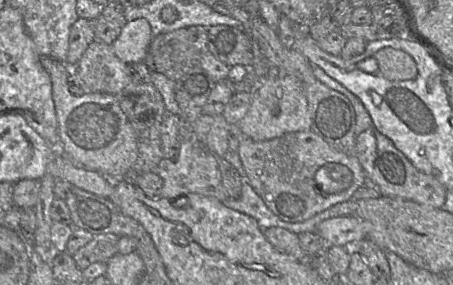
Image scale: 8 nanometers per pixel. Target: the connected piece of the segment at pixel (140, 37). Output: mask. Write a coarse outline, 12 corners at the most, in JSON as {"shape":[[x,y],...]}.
{"shape":[[127,21],[111,46],[122,62],[143,62],[150,24]]}

